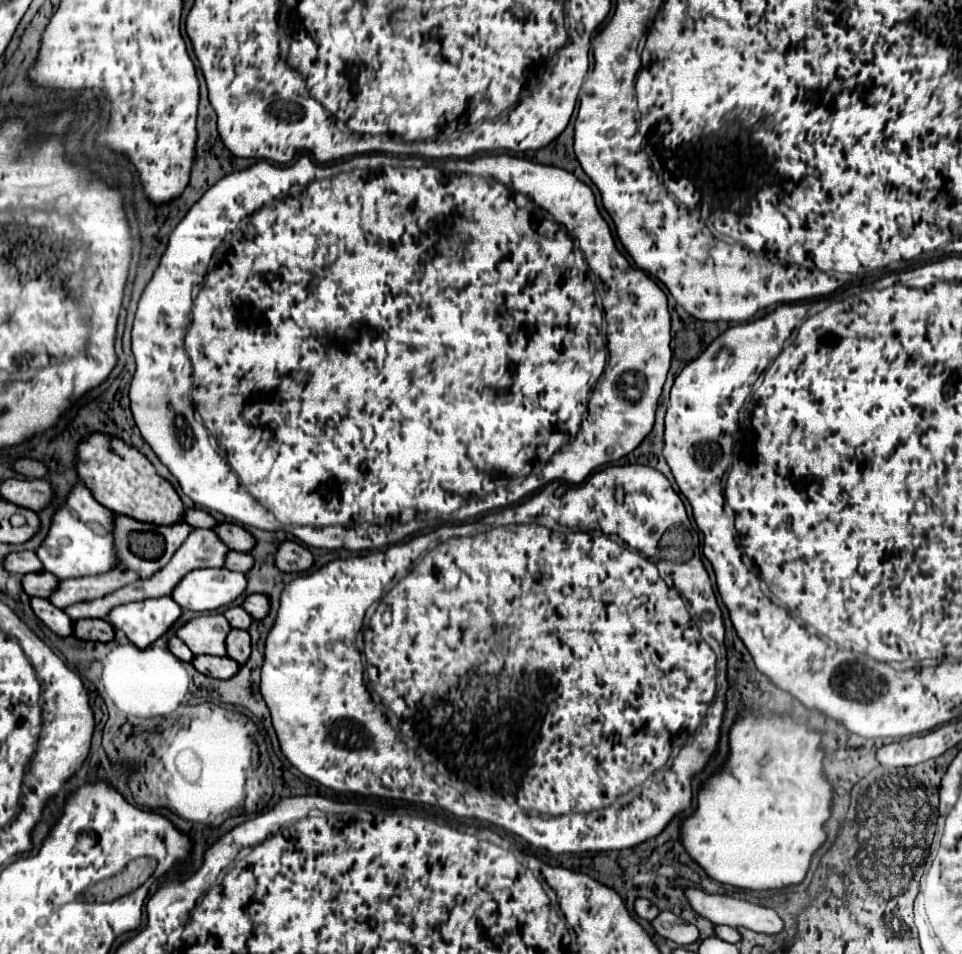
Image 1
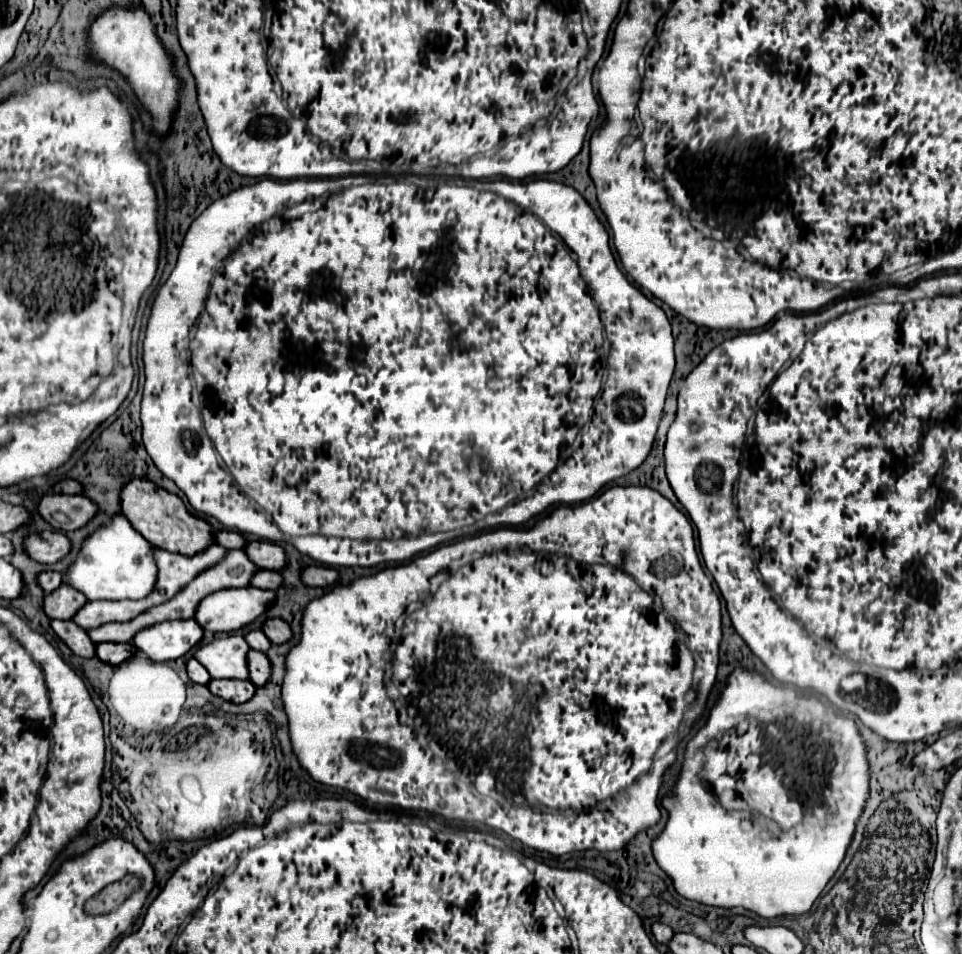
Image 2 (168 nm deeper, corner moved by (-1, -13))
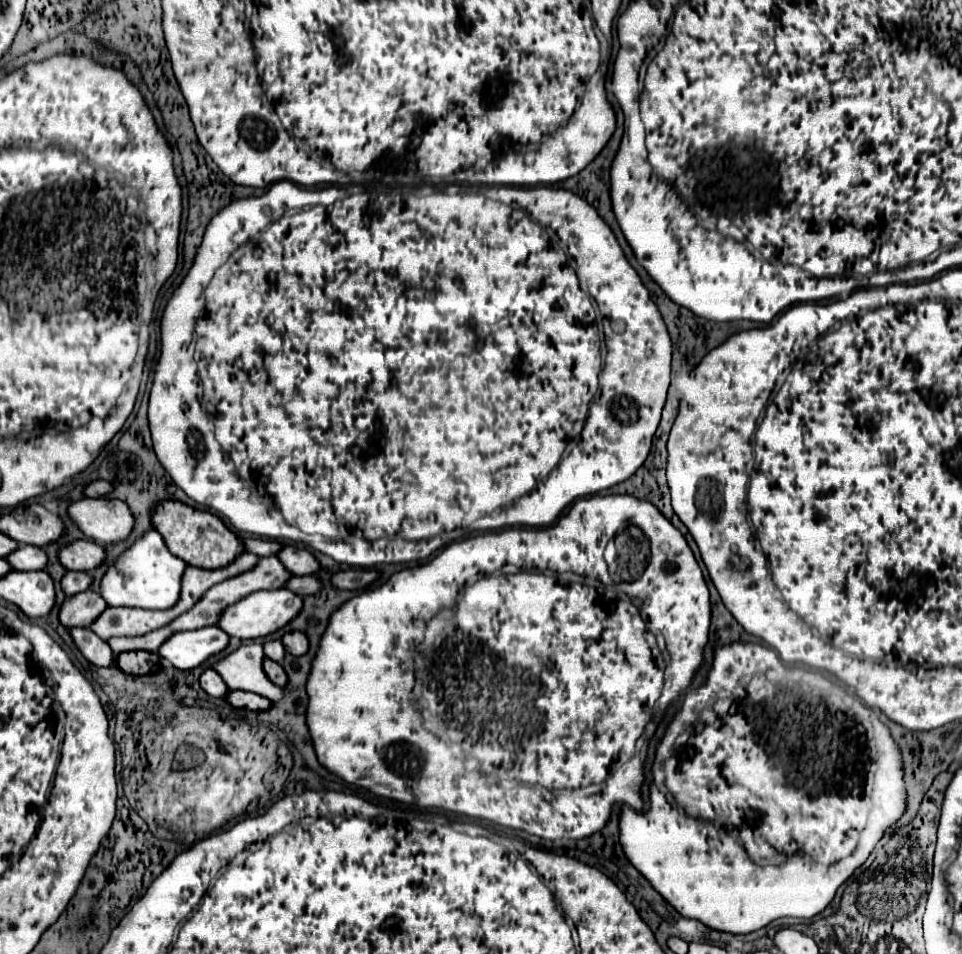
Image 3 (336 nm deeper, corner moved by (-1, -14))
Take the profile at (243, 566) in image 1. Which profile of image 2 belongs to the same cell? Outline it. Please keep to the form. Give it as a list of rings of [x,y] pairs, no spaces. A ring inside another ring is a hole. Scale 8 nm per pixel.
[[[260,570],[254,578],[252,578],[252,586],[262,588],[262,590],[278,590],[284,584],[284,578],[280,572],[274,570]]]

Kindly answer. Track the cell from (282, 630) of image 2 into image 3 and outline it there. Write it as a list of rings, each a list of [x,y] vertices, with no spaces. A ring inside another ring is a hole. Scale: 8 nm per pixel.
[[[298,631],[284,633],[282,635],[282,645],[292,655],[304,655],[308,651],[308,639],[306,639],[304,633],[298,633]]]

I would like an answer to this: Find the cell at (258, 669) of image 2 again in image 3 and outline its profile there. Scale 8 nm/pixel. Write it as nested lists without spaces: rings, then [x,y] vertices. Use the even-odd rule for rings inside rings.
[[[264,659],[264,661],[262,661],[262,667],[264,667],[266,677],[268,677],[272,683],[276,683],[276,685],[280,685],[280,687],[286,685],[286,673],[284,673],[284,669],[282,669],[280,663],[274,663],[272,659]]]

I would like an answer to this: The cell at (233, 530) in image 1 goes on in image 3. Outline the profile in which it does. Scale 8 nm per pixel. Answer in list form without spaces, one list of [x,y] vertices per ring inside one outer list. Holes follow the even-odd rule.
[[[286,545],[276,555],[286,571],[292,575],[312,575],[318,571],[318,561],[308,549],[300,549],[294,545]]]

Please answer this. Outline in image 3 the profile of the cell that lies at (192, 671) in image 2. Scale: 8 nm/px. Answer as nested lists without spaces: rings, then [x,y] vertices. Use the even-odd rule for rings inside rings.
[[[206,669],[200,675],[200,687],[212,697],[226,697],[226,693],[228,693],[226,683],[222,681],[222,677],[214,669]]]

